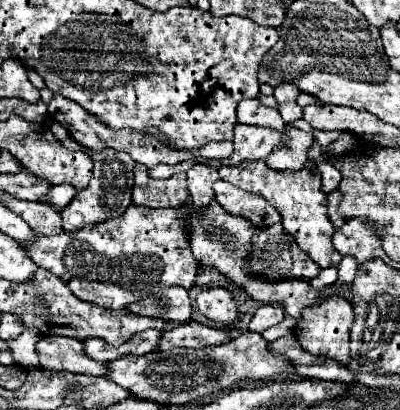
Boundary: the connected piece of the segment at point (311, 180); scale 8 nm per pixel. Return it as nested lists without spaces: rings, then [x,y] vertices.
[[[243,161],[243,165],[221,165],[219,167],[221,179],[237,185],[239,189],[259,193],[263,195],[283,217],[283,227],[289,235],[295,237],[297,245],[321,267],[339,265],[341,257],[335,253],[335,247],[331,245],[331,237],[335,233],[335,227],[331,219],[327,219],[327,193],[321,190],[319,171],[313,161],[307,161],[307,165],[301,171],[275,171],[267,167],[265,161]]]

